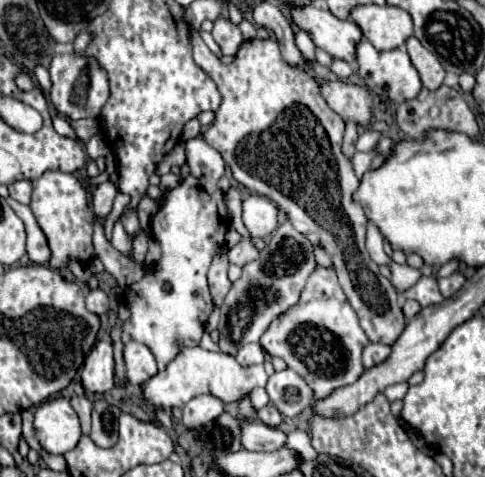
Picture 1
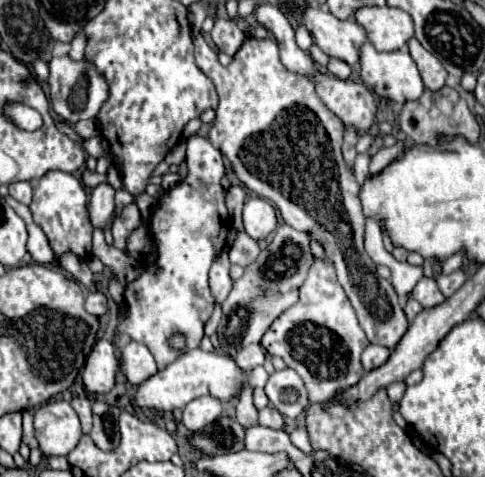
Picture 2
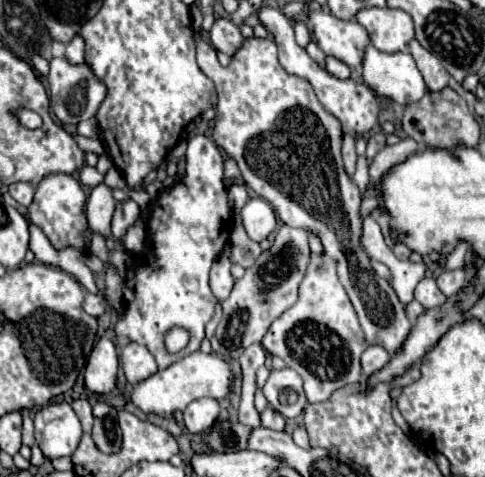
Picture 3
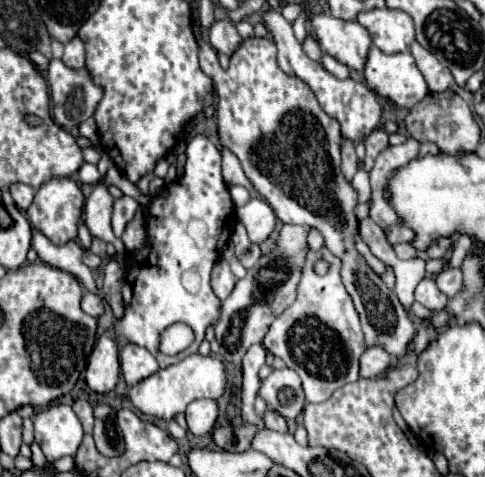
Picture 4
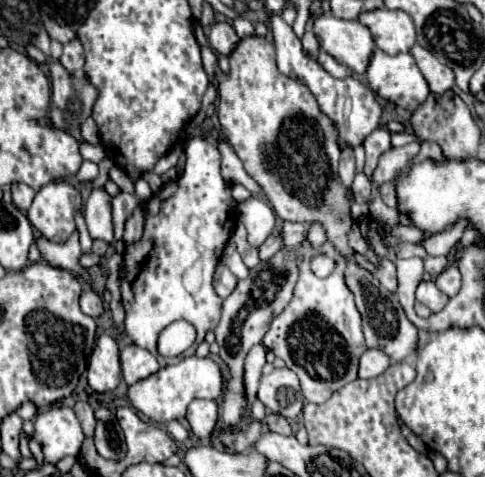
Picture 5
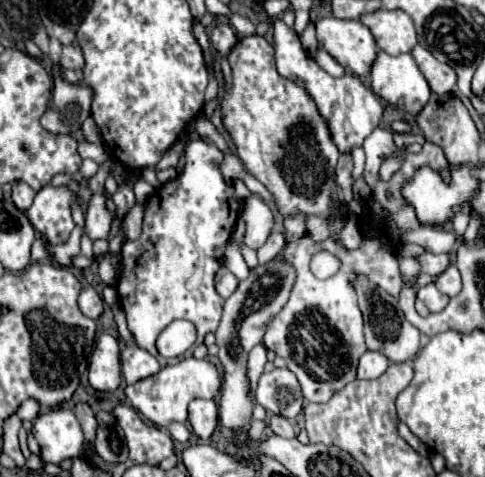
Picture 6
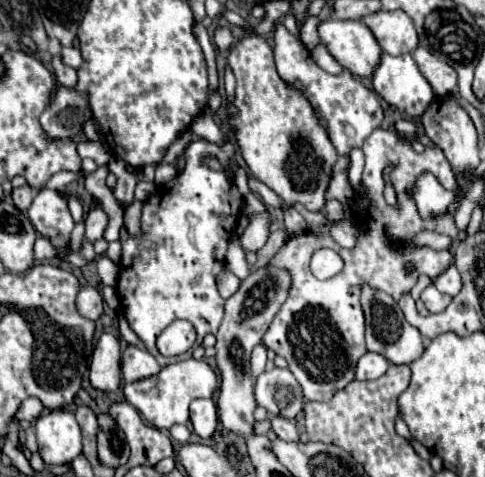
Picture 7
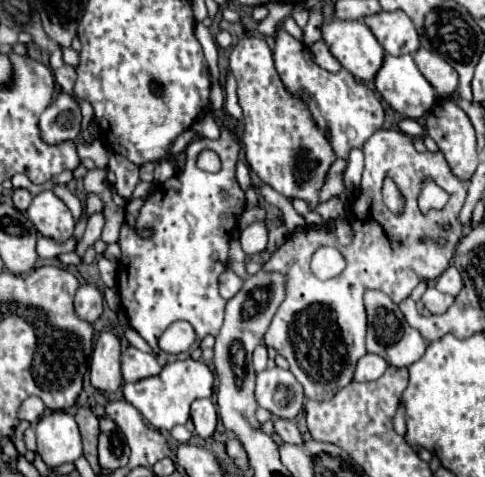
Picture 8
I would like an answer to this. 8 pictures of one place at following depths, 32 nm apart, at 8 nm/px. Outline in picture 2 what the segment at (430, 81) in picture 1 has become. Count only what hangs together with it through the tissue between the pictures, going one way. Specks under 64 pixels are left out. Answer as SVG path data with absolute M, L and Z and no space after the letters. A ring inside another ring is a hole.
M416 38L408 40L408 50L410 50L410 56L412 56L414 64L420 70L424 86L428 90L442 88L444 82L446 82L448 72L444 72L444 66L440 64L440 60L434 54L430 54L426 48L422 48L422 44Z

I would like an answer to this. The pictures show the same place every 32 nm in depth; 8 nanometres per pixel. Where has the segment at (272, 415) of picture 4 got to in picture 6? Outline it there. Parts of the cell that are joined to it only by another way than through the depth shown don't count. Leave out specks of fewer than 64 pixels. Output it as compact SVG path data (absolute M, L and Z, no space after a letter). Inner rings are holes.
M270 416L268 418L268 426L274 434L284 436L284 438L296 438L296 430L294 426L284 418L284 416Z

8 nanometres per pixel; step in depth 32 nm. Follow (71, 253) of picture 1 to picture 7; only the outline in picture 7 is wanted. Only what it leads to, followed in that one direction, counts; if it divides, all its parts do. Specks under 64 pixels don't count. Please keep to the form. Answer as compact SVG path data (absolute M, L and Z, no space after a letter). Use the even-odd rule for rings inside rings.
M42 188L32 206L26 212L32 226L48 238L54 246L66 246L70 240L70 232L74 228L74 220L68 210L68 198L60 190Z

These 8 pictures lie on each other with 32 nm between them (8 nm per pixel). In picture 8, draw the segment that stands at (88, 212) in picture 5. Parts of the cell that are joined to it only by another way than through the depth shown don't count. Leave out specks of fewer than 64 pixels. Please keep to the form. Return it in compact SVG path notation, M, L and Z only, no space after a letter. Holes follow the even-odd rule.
M96 212L96 214L88 216L88 224L86 224L84 238L80 240L80 244L78 244L78 248L76 248L76 252L78 252L80 256L84 256L84 250L86 250L88 246L92 246L92 244L100 238L102 228L104 228L104 214L102 214L102 212Z

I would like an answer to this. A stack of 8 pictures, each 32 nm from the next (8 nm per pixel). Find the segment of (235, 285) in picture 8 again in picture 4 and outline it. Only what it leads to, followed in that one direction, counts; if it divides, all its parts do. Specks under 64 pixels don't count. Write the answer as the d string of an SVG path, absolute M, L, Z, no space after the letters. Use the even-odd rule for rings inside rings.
M220 258L220 260L214 264L214 268L212 268L212 290L214 290L214 294L216 294L220 300L226 300L226 298L230 296L234 284L236 284L236 278L234 278L234 274L230 272L228 262L226 262L224 258Z

